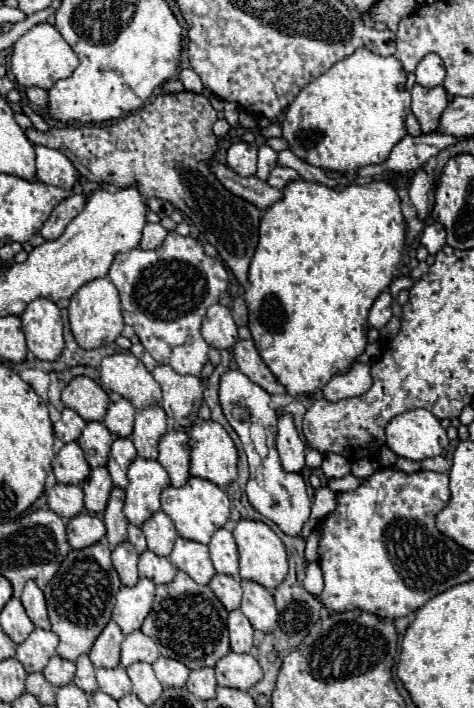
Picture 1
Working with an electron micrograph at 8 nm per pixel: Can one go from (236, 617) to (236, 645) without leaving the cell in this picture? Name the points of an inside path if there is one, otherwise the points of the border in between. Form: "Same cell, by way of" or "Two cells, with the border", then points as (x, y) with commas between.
Same cell, by way of (235, 627), (242, 644)

